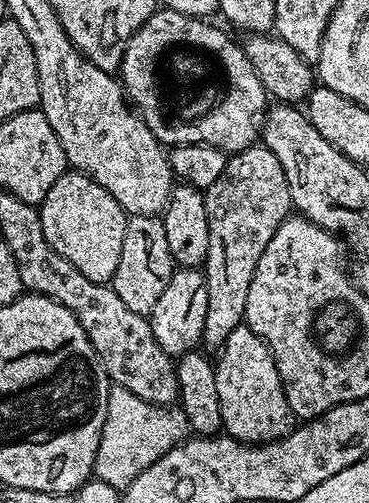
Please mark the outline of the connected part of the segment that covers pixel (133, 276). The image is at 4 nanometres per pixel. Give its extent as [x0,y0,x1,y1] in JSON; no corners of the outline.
[110,215,177,316]

